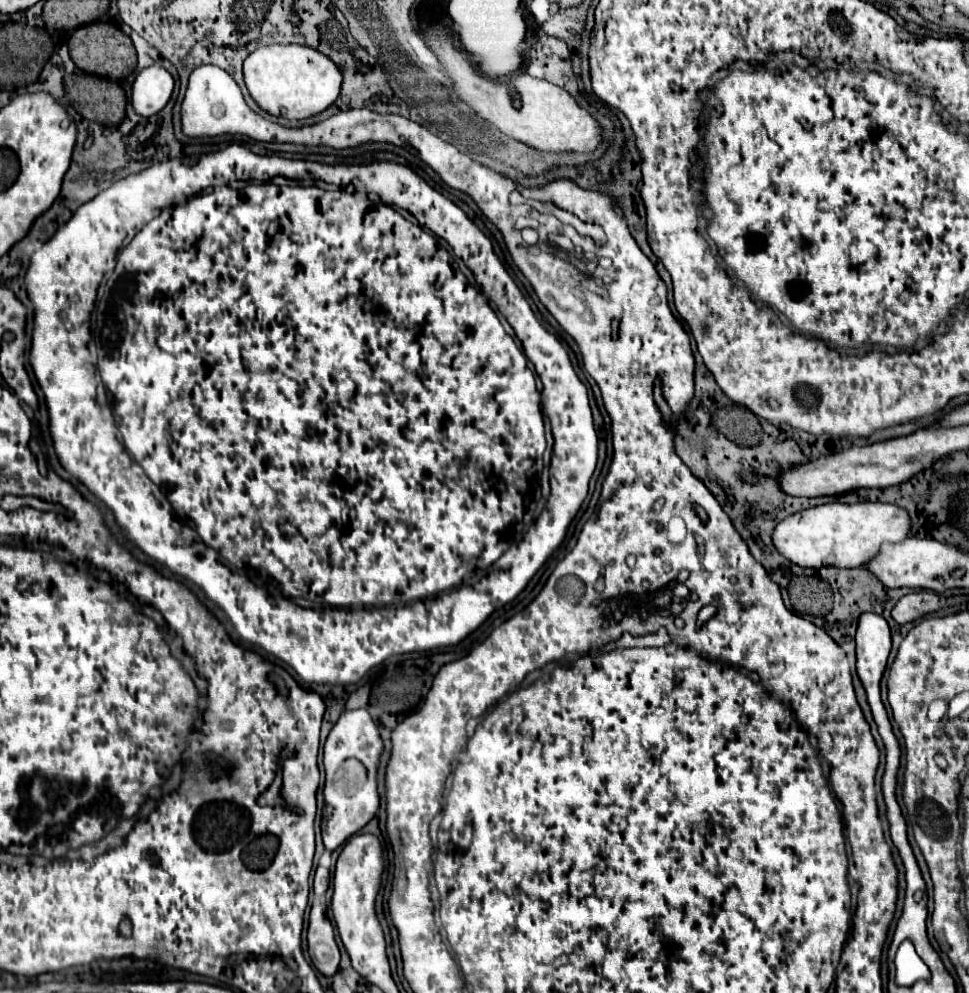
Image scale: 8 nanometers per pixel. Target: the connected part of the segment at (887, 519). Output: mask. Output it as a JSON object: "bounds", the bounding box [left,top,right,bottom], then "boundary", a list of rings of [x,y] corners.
{"bounds":[773,503,911,569],"boundary":[[[827,503],[813,509],[799,511],[783,519],[773,533],[775,547],[789,561],[821,569],[839,567],[855,569],[867,565],[883,543],[901,543],[911,535],[911,517],[905,509],[891,503]]]}

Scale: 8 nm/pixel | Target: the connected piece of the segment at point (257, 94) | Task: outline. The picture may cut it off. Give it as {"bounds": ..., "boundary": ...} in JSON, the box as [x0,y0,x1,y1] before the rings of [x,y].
{"bounds":[243,45,343,119],"boundary":[[[263,45],[243,63],[245,85],[261,109],[287,119],[307,119],[325,111],[341,91],[343,73],[335,61],[309,45]]]}

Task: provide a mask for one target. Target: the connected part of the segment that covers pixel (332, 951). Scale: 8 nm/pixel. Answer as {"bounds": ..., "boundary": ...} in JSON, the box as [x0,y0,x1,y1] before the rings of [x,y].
{"bounds":[307,883,341,977],"boundary":[[[313,883],[313,905],[309,915],[307,931],[308,952],[313,965],[327,977],[335,975],[341,954],[335,941],[333,925],[325,915],[325,891],[329,883]]]}

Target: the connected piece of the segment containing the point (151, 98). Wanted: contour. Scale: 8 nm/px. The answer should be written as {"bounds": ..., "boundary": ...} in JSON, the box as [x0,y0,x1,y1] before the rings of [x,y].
{"bounds":[131,63,175,117],"boundary":[[[155,63],[143,69],[133,83],[133,93],[131,93],[133,109],[143,117],[159,113],[171,99],[173,85],[175,85],[173,75],[163,65]]]}

